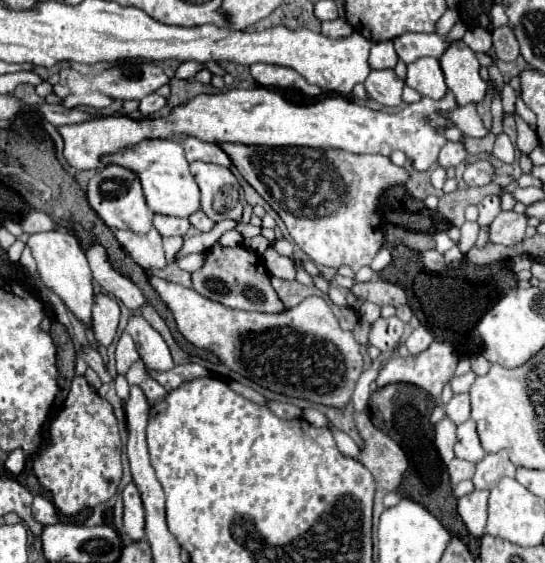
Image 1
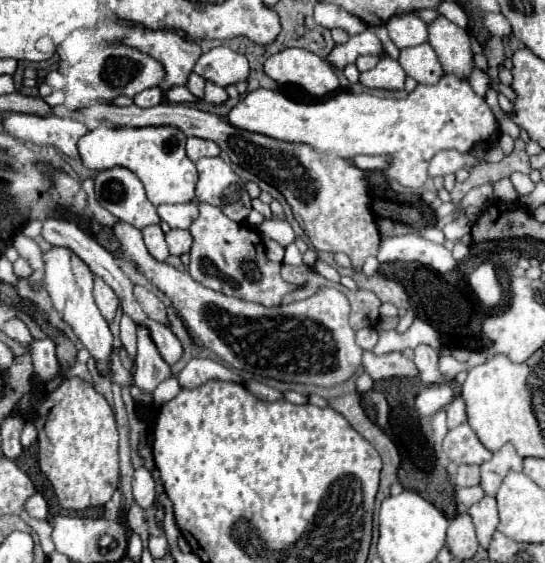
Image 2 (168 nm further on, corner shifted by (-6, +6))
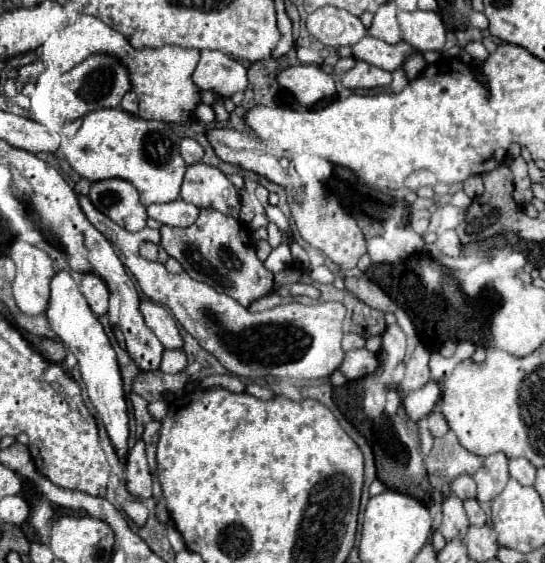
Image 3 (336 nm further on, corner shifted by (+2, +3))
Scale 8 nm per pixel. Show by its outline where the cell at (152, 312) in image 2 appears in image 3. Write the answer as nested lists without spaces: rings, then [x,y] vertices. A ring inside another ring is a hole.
[[[141,300],[141,314],[145,318],[145,324],[155,332],[155,336],[161,340],[165,348],[181,346],[181,336],[177,332],[177,324],[169,308],[153,300]]]

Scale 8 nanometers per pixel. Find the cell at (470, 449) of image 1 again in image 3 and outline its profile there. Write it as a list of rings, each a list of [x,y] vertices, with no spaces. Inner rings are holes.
[[[449,430],[445,436],[435,438],[435,446],[427,456],[427,470],[429,474],[437,474],[453,480],[459,474],[475,474],[481,462],[483,458],[465,450],[457,442],[453,430]]]

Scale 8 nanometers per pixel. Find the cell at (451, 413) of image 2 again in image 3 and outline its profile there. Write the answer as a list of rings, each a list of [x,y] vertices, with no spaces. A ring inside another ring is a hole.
[[[433,412],[427,416],[429,420],[429,428],[433,432],[433,436],[445,436],[449,430],[449,422],[445,422],[445,416],[441,412]]]

